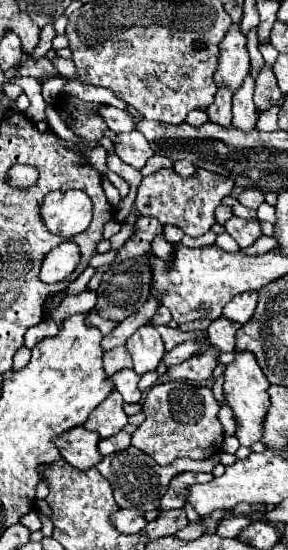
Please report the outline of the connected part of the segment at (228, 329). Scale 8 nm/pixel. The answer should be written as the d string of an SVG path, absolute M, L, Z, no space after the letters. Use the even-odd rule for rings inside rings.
M217 318L211 322L211 326L207 328L209 332L209 342L215 344L221 352L233 352L235 350L235 332L241 326L227 320L227 318Z

